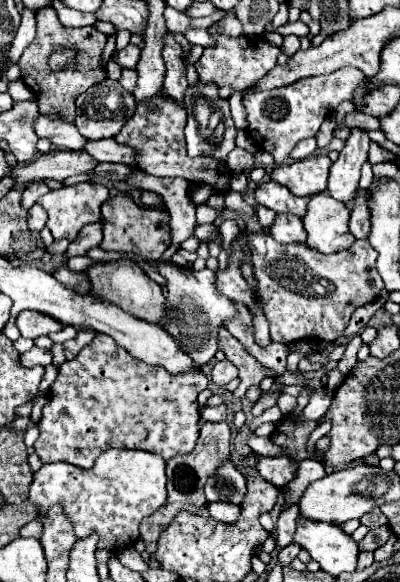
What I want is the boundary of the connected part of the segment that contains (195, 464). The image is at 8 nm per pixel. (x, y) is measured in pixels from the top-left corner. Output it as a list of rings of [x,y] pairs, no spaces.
[[[204,422],[200,426],[200,438],[196,442],[196,448],[190,454],[176,456],[176,458],[166,462],[168,500],[158,512],[148,516],[140,524],[140,534],[142,534],[142,540],[146,544],[146,552],[150,556],[156,552],[156,544],[158,544],[160,532],[164,532],[164,528],[168,528],[168,524],[172,524],[176,514],[180,514],[180,512],[202,514],[206,510],[208,500],[204,496],[204,484],[206,484],[208,476],[212,476],[212,472],[216,472],[216,468],[220,468],[220,464],[224,460],[230,460],[234,464],[232,454],[230,454],[230,426],[226,422]]]

